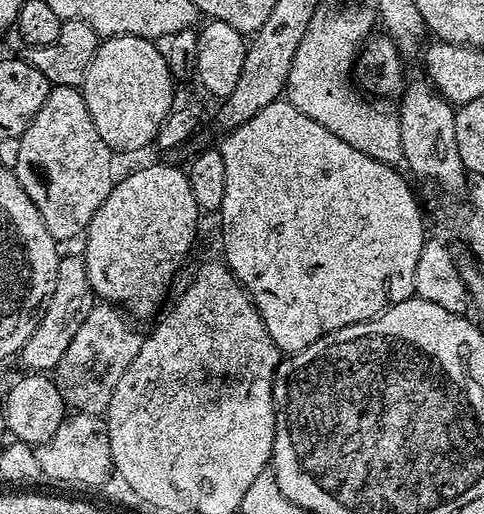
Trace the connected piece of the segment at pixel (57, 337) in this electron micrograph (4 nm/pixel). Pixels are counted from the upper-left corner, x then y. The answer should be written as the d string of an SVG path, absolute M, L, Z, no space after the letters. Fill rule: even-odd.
M61 255L54 290L43 305L42 315L36 321L36 329L18 353L18 361L20 360L24 370L32 374L48 374L55 370L58 362L62 362L62 354L66 354L66 346L70 346L78 326L82 326L82 318L90 314L93 303L94 293L88 281L83 255Z

